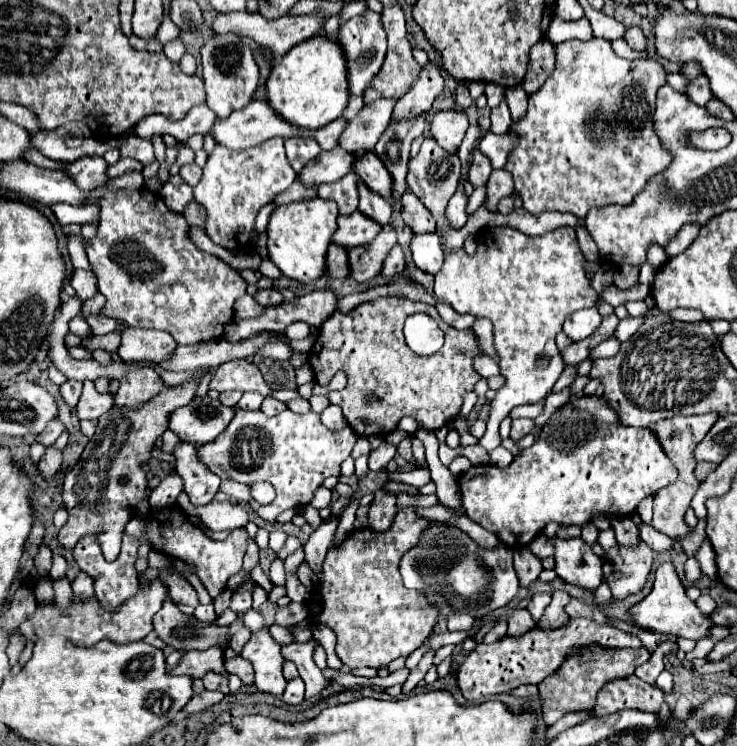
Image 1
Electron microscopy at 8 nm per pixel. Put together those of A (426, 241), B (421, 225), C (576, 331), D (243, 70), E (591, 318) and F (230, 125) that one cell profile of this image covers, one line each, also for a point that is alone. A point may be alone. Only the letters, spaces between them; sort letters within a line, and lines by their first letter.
A
B
C E
D
F

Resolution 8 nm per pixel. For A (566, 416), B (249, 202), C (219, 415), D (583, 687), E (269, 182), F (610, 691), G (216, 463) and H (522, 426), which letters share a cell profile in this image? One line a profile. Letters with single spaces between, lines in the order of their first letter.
A
B E
C
D
F
G
H

